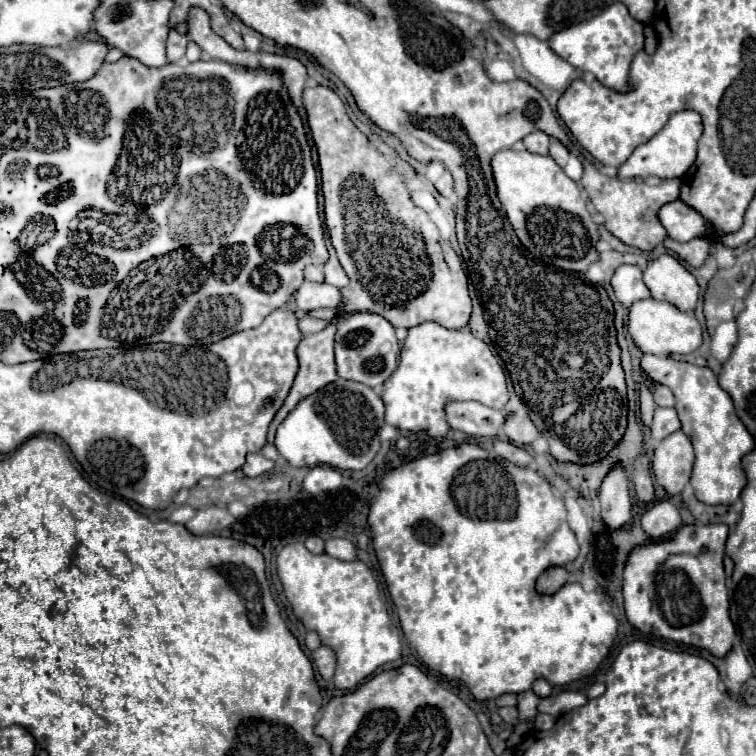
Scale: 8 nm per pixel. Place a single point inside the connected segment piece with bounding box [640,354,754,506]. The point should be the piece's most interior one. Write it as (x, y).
(720, 440)

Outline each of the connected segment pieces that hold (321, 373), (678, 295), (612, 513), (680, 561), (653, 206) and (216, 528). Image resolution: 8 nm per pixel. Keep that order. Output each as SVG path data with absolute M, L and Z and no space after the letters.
M328 326L324 328L322 332L316 332L312 336L306 336L300 346L298 346L298 360L300 360L300 370L296 374L296 380L294 380L294 386L288 394L288 400L284 402L284 406L278 410L278 414L274 416L272 424L270 424L270 430L268 430L268 444L274 444L274 434L276 434L276 428L284 422L284 418L296 408L296 404L304 398L308 398L310 394L314 394L316 390L324 388L326 384L334 382L338 378L336 374L336 362L334 362L334 334L336 334L336 326Z
M662 254L644 270L644 284L654 300L670 302L682 312L694 310L698 302L698 282L672 254Z
M618 462L602 480L600 486L600 504L602 518L606 526L620 528L630 520L630 490L628 490L628 474L622 462Z
M690 524L680 526L672 536L646 540L630 550L624 566L624 608L628 622L646 634L666 640L684 642L722 658L734 644L734 624L728 614L728 592L724 584L724 544L728 538L726 524Z
M582 162L582 164L584 164L584 174L582 174L580 182L586 188L596 210L606 218L604 226L612 236L616 236L624 244L634 246L644 252L654 250L658 244L662 244L668 238L666 228L656 218L656 212L662 204L679 199L681 179L666 179L660 186L648 186L648 184L636 182L636 180L608 178L608 176L600 174L600 170L592 162Z
M208 506L208 508L200 508L196 512L196 516L186 522L186 528L192 534L214 534L214 532L220 532L220 530L232 526L234 522L236 522L236 518L226 508Z

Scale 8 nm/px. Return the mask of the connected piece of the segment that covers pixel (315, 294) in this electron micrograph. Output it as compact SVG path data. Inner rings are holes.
M304 282L296 290L296 304L300 310L318 310L318 308L332 308L340 310L342 308L342 292L336 286L330 284L312 284Z

